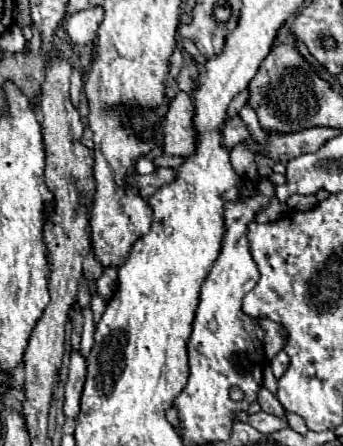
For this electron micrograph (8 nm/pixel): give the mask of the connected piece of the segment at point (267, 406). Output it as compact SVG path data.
M262 385L262 387L260 387L260 391L258 391L258 403L260 403L262 411L272 413L272 415L276 415L276 417L282 417L282 419L284 419L284 407L282 407L282 405L280 405L280 401L276 399L276 395L272 395L264 385Z

